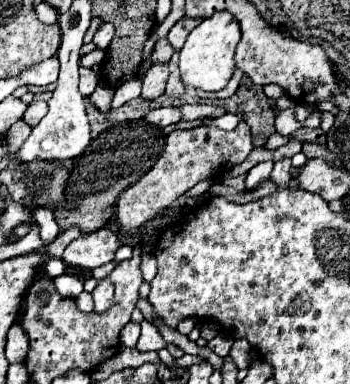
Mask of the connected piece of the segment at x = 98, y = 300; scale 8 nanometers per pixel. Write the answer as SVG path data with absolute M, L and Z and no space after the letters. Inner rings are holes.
M102 279L96 289L92 291L94 295L94 313L104 313L110 309L112 301L114 301L114 285L106 279Z

